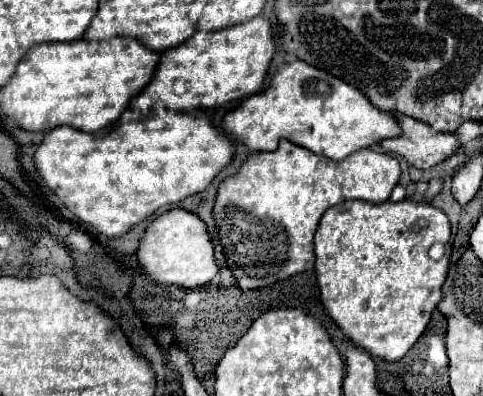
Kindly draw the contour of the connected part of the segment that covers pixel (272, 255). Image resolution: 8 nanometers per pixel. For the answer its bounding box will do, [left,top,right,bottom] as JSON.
[212,139,400,291]

